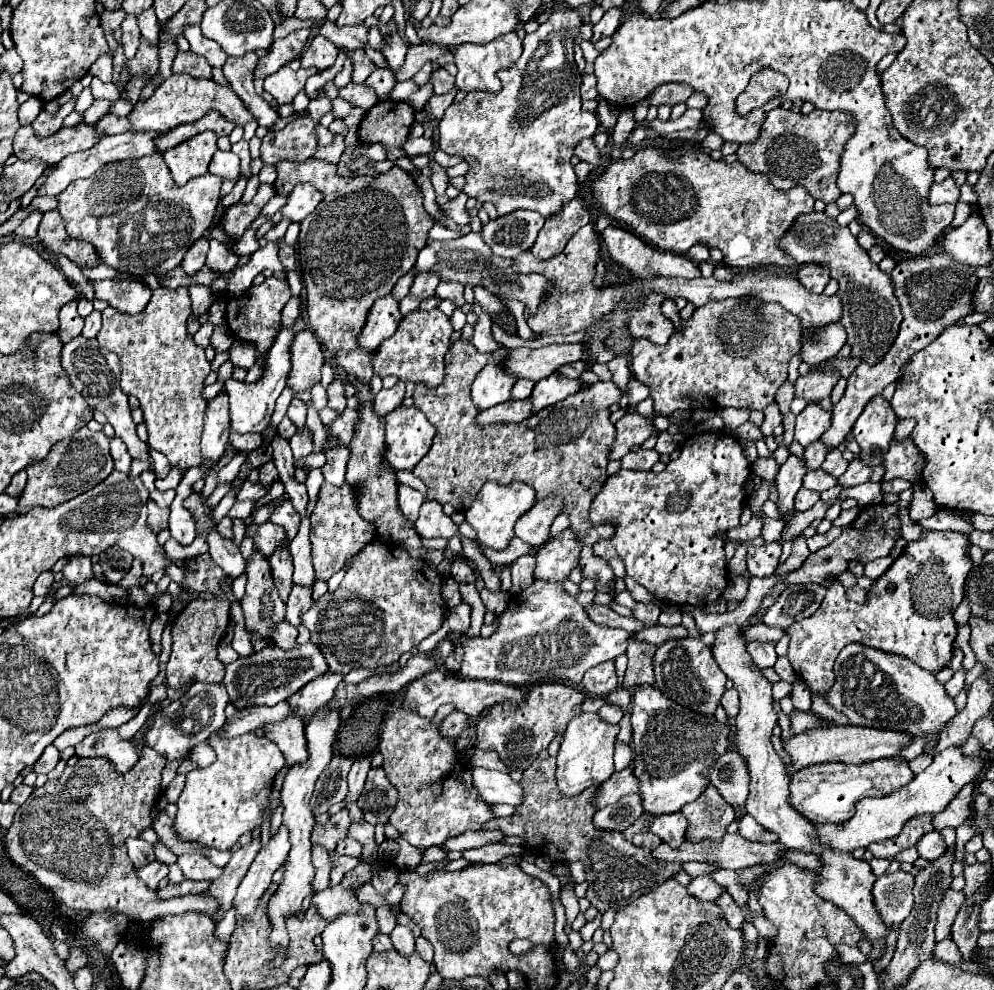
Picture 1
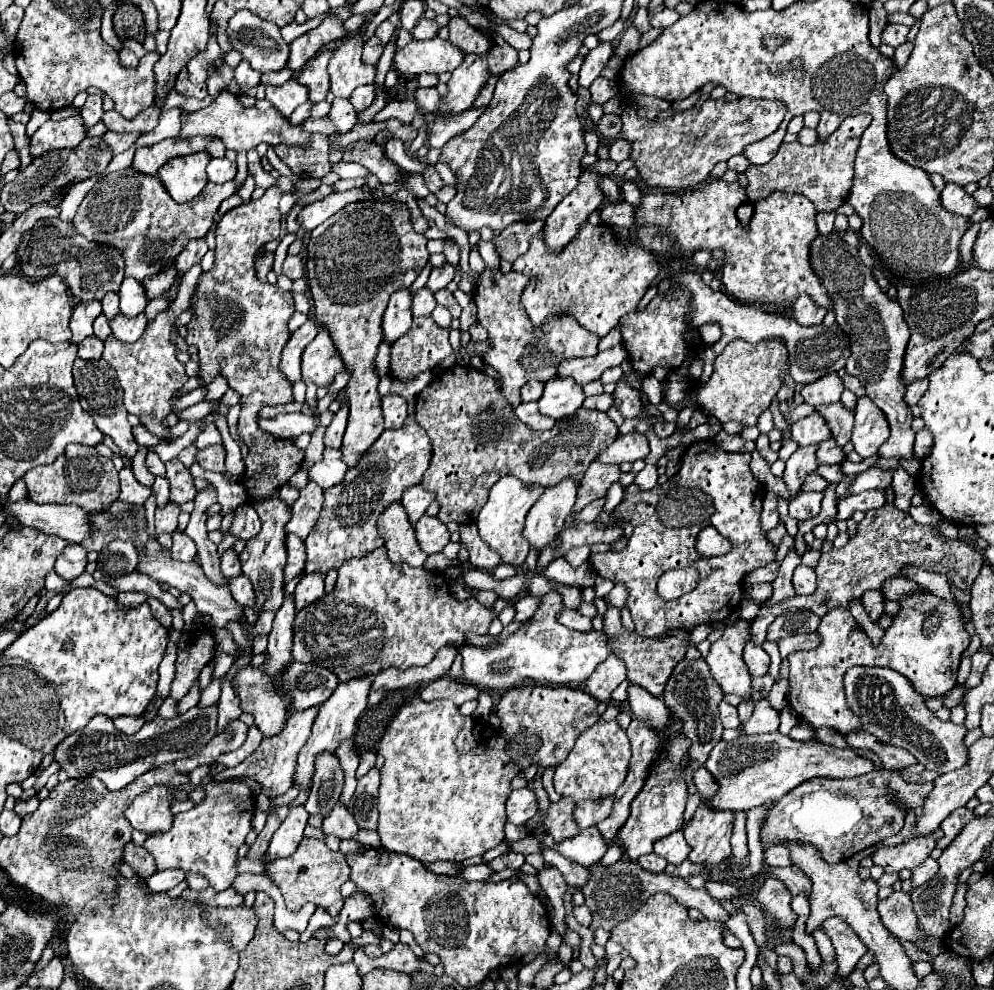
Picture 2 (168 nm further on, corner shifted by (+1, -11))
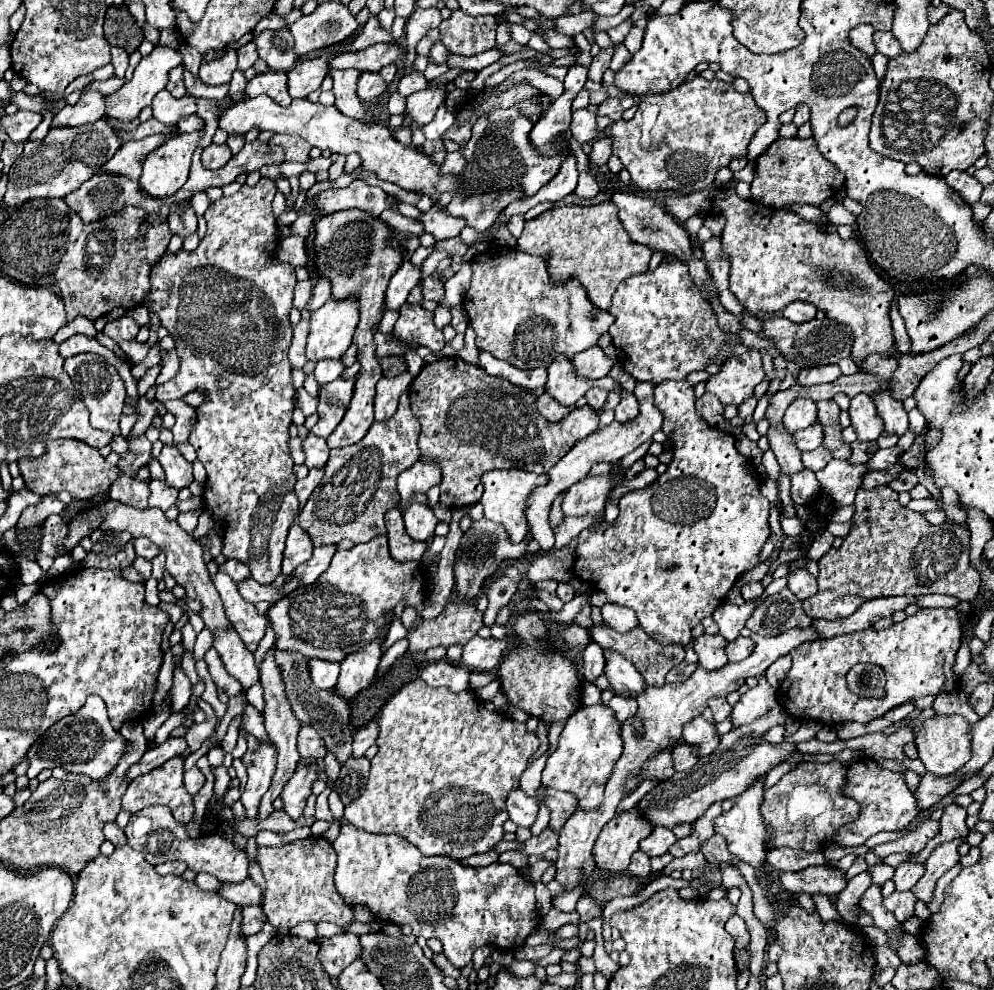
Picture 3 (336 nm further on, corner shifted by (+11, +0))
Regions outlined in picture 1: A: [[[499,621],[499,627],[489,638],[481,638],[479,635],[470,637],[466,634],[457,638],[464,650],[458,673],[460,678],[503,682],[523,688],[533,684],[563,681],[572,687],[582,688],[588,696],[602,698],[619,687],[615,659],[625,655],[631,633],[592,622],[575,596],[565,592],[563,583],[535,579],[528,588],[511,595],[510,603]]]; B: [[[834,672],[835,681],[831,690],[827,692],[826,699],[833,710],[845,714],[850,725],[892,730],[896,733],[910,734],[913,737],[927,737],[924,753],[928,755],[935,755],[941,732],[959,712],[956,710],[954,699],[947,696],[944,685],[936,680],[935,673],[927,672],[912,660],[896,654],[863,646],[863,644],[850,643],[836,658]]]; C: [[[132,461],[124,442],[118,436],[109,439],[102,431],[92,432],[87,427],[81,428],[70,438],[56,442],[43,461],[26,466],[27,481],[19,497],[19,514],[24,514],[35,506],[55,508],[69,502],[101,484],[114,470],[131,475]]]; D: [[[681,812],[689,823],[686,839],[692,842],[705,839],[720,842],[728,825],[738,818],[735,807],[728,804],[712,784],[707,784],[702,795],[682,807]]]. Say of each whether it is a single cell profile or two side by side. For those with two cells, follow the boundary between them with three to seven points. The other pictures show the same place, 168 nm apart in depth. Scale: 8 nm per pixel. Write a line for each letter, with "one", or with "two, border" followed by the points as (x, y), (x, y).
A: two, border (614, 660), (610, 659), (593, 665), (582, 676), (580, 686)
B: one
C: two, border (110, 439), (108, 449), (115, 469)
D: one

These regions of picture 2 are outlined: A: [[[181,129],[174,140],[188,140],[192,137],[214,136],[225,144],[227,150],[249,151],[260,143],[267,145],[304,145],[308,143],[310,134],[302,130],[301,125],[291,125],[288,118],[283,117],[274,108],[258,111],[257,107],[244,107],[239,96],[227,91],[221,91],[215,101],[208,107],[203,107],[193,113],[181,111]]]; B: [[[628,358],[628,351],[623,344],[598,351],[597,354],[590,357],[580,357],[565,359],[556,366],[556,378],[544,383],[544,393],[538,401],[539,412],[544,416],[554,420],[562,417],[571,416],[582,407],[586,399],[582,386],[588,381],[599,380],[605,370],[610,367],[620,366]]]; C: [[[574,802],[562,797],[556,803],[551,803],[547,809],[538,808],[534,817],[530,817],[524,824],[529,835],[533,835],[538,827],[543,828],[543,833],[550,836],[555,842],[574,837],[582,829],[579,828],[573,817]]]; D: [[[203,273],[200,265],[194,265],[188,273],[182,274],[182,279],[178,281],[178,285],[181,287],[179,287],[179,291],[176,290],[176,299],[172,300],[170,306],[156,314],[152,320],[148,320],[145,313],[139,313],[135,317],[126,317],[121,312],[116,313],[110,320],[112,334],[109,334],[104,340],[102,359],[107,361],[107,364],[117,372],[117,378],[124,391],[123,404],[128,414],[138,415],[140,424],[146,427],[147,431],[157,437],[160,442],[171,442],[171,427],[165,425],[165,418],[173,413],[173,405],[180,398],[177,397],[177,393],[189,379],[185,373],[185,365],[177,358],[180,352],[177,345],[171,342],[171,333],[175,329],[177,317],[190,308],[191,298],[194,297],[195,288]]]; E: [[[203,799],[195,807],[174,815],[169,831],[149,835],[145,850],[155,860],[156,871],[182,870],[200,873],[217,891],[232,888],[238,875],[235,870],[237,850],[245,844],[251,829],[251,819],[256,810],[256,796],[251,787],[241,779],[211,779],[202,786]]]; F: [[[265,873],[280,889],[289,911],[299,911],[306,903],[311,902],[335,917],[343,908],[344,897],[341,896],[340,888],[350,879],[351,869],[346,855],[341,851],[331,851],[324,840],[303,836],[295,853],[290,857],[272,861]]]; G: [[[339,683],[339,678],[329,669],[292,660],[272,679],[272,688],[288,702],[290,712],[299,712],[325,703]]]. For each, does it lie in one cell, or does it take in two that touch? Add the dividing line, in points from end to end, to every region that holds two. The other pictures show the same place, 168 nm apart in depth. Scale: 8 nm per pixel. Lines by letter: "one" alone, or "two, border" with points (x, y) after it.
A: one
B: two, border (556, 377), (571, 377), (582, 385)
C: one
D: two, border (148, 320), (142, 335), (136, 340), (125, 341), (112, 334)
E: one
F: one
G: one

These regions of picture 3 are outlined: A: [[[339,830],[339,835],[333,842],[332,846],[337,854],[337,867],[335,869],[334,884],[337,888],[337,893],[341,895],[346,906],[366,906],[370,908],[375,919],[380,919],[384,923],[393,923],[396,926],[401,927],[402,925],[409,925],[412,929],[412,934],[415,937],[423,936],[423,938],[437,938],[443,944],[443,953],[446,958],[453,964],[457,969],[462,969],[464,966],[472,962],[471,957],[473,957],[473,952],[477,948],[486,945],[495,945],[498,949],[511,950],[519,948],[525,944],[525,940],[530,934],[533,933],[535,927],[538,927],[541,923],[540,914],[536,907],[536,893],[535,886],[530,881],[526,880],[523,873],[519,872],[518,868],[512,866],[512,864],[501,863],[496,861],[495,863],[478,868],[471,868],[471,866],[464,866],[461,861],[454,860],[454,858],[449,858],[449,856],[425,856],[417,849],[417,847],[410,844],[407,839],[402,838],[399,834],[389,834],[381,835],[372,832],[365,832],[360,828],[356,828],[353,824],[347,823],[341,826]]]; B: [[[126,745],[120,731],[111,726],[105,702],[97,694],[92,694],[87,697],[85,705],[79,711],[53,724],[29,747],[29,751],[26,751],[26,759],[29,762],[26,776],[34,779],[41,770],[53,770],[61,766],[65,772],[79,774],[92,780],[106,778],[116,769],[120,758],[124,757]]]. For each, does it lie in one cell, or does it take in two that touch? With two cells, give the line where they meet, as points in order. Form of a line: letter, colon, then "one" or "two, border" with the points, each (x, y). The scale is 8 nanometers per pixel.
A: one
B: one

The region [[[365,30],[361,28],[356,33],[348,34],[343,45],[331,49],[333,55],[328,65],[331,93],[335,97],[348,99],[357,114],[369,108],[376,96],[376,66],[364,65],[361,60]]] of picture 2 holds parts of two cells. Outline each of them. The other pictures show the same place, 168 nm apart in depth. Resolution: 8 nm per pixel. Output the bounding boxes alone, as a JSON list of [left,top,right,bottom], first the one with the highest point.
[[328,28,376,99],[349,84,375,114]]

